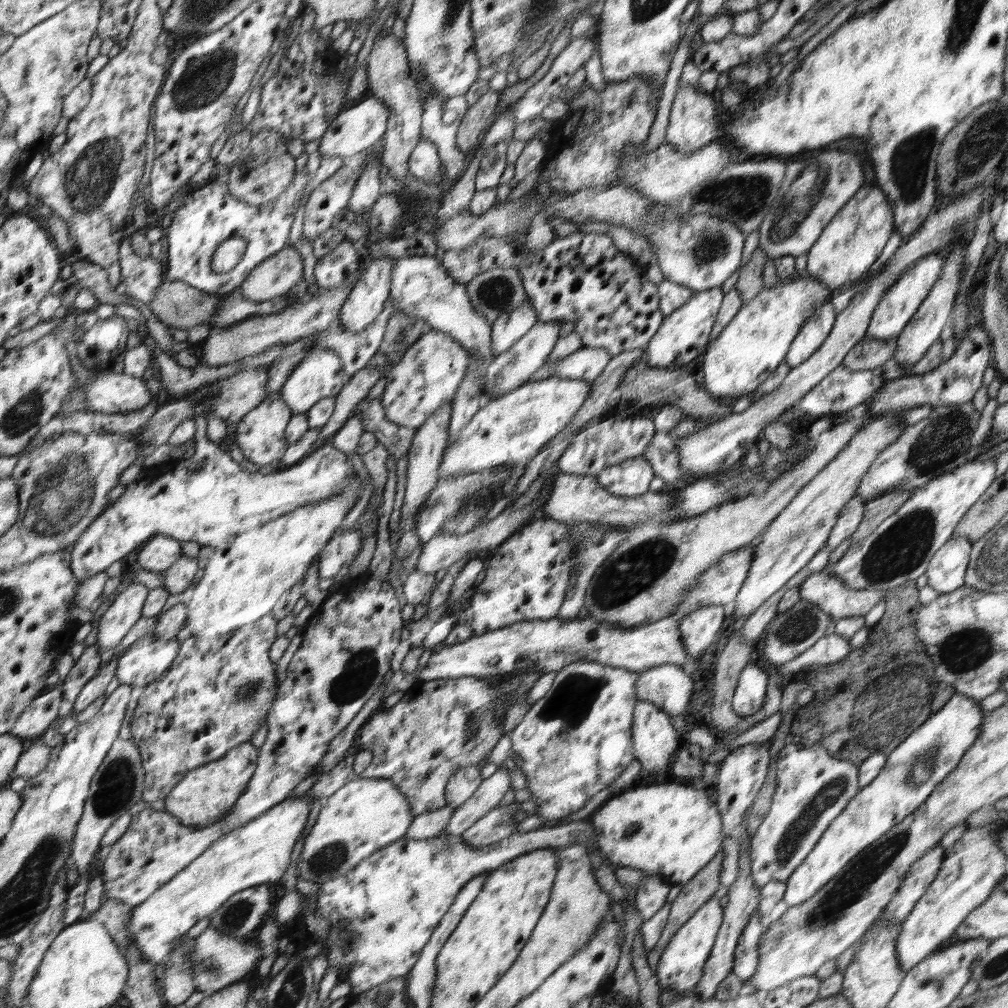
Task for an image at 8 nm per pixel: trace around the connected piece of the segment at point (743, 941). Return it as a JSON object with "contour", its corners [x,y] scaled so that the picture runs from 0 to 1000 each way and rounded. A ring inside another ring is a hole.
{"contour":[[[754,912],[744,913],[731,937],[727,964],[738,976],[750,962],[753,933],[760,922],[760,916],[755,917]]]}

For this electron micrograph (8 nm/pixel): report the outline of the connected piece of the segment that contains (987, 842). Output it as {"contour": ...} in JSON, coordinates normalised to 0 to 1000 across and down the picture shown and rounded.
{"contour":[[[990,813],[975,816],[966,821],[960,820],[954,829],[938,844],[938,853],[929,871],[923,876],[921,883],[911,892],[909,899],[903,904],[901,911],[892,919],[894,926],[890,929],[890,949],[893,960],[901,964],[904,960],[915,955],[915,950],[920,950],[935,937],[935,933],[940,933],[948,923],[953,921],[958,911],[972,900],[976,893],[980,892],[988,877],[992,877],[992,871],[996,869],[996,857],[998,846],[993,840],[993,825],[997,817]]]}

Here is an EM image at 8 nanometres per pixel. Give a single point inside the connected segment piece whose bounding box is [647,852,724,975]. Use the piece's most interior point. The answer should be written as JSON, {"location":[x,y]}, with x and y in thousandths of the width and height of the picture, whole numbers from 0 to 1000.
{"location":[694,882]}

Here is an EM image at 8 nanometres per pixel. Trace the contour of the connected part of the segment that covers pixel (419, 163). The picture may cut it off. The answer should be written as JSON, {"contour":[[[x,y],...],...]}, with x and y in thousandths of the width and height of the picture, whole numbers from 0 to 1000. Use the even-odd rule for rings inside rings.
{"contour":[[[418,137],[407,152],[407,158],[403,160],[403,165],[411,177],[424,183],[436,184],[438,164],[437,149],[431,140]]]}

